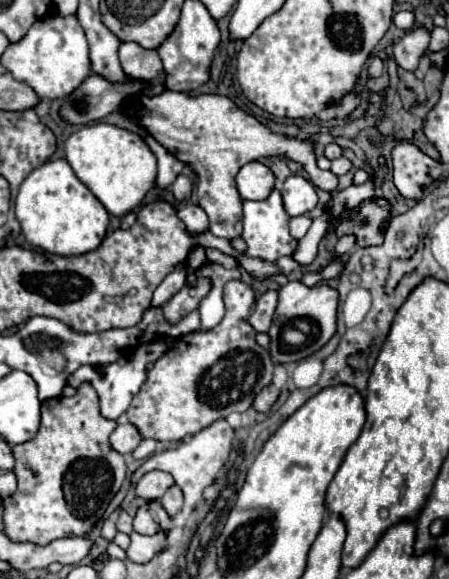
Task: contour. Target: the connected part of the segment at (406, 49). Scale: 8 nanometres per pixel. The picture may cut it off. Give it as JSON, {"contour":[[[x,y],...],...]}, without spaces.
{"contour":[[[417,26],[413,30],[407,30],[405,36],[395,42],[393,56],[401,68],[415,70],[419,58],[425,56],[427,46],[429,46],[429,30],[425,26]]]}

